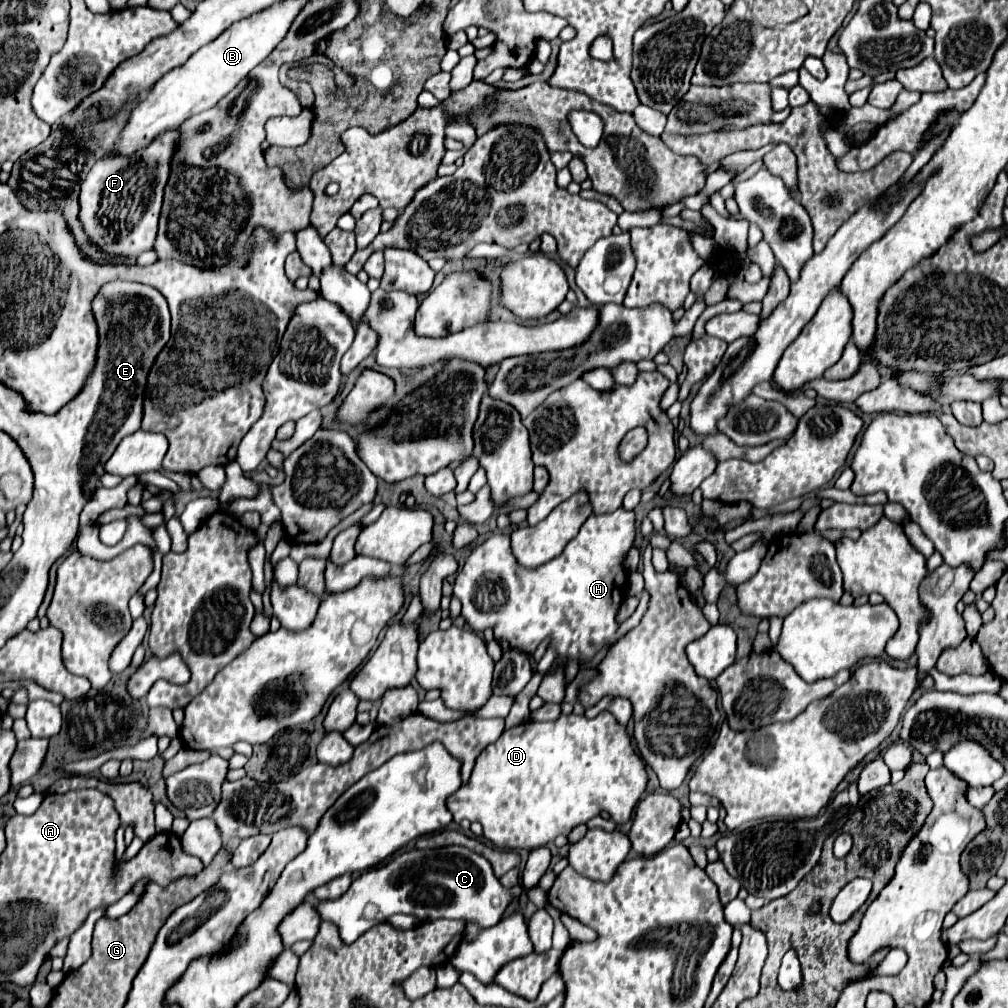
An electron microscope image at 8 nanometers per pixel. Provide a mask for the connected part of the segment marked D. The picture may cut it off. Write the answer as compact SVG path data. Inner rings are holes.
M609 710L595 718L587 718L585 714L561 714L553 722L527 722L505 730L497 742L481 752L467 786L461 786L457 794L449 798L449 810L455 822L463 818L479 822L483 836L499 848L533 850L553 842L559 834L567 836L577 824L585 824L601 810L607 810L617 824L627 822L639 798L645 794L647 782L645 762L635 754L627 726L619 724Z

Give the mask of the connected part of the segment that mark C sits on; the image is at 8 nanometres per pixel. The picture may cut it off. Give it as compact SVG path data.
M445 846L435 850L409 850L397 858L393 858L389 864L369 870L363 876L359 876L345 896L333 900L333 902L319 902L317 912L321 914L321 920L335 922L345 938L357 938L377 922L383 922L391 914L391 894L387 890L393 890L393 914L411 914L419 920L435 920L435 918L463 918L469 922L481 924L481 928L489 928L497 924L509 904L511 898L521 895L524 890L521 884L507 889L501 886L501 882L495 878L491 864L477 852L465 848L465 846Z

